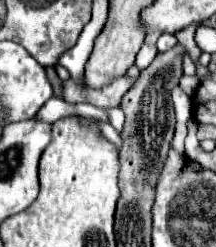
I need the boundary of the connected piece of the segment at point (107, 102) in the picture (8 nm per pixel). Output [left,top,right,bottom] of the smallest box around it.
[62,75,138,109]

